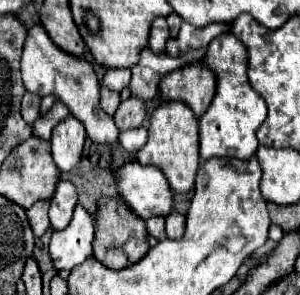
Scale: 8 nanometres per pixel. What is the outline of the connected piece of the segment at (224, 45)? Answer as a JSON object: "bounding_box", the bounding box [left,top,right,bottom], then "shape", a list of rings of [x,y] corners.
{"bounding_box":[200,32,266,160],"shape":[[[226,32],[208,44],[208,50],[206,50],[206,56],[202,62],[216,74],[216,96],[214,96],[208,112],[200,118],[200,158],[206,160],[206,158],[220,156],[220,158],[248,160],[258,148],[256,130],[266,120],[266,104],[262,102],[262,98],[258,98],[258,94],[254,94],[250,80],[248,80],[248,50],[242,42],[238,42],[238,38],[232,32]]]}

